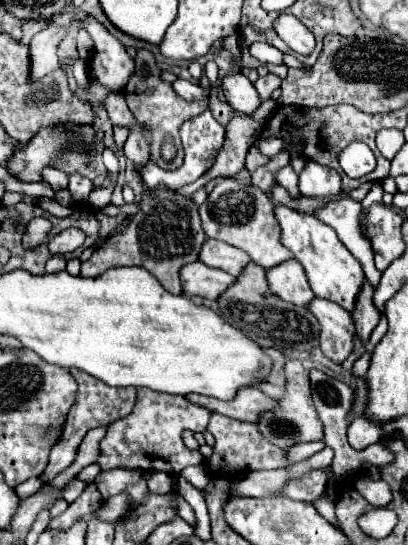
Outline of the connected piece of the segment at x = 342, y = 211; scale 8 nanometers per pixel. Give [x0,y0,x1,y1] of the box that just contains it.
[314,196,381,286]

